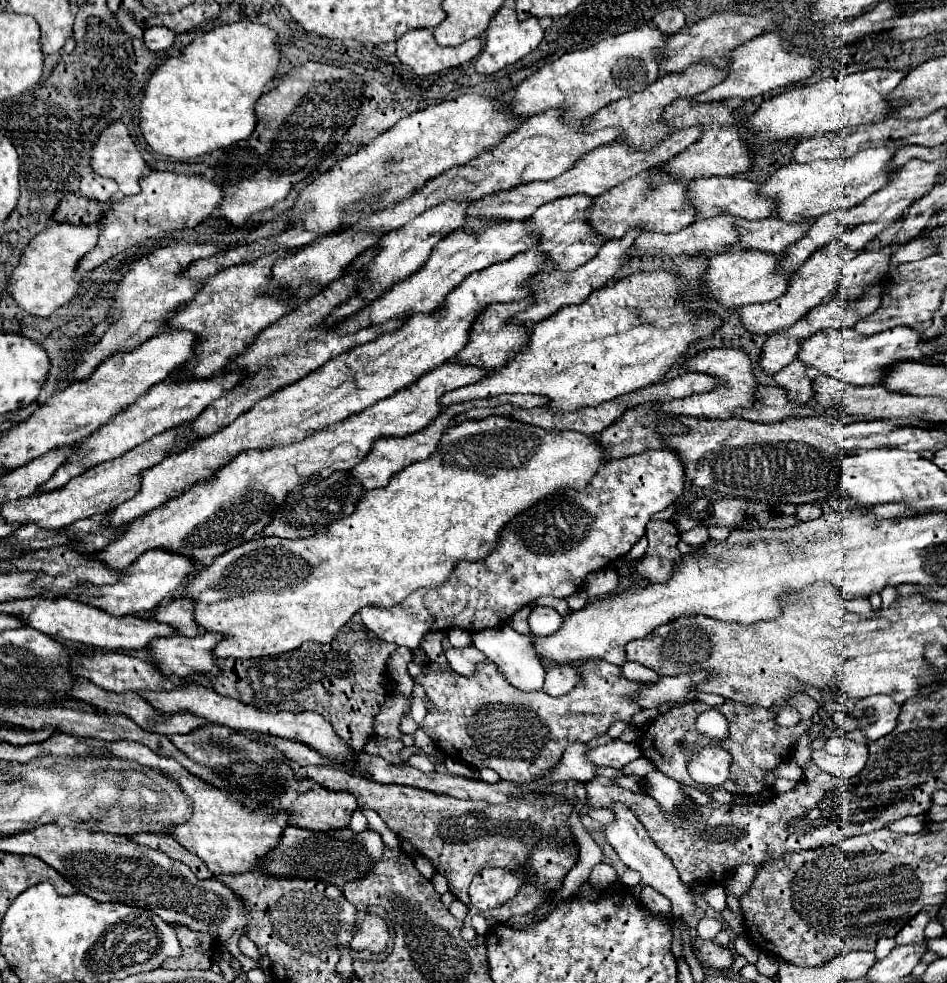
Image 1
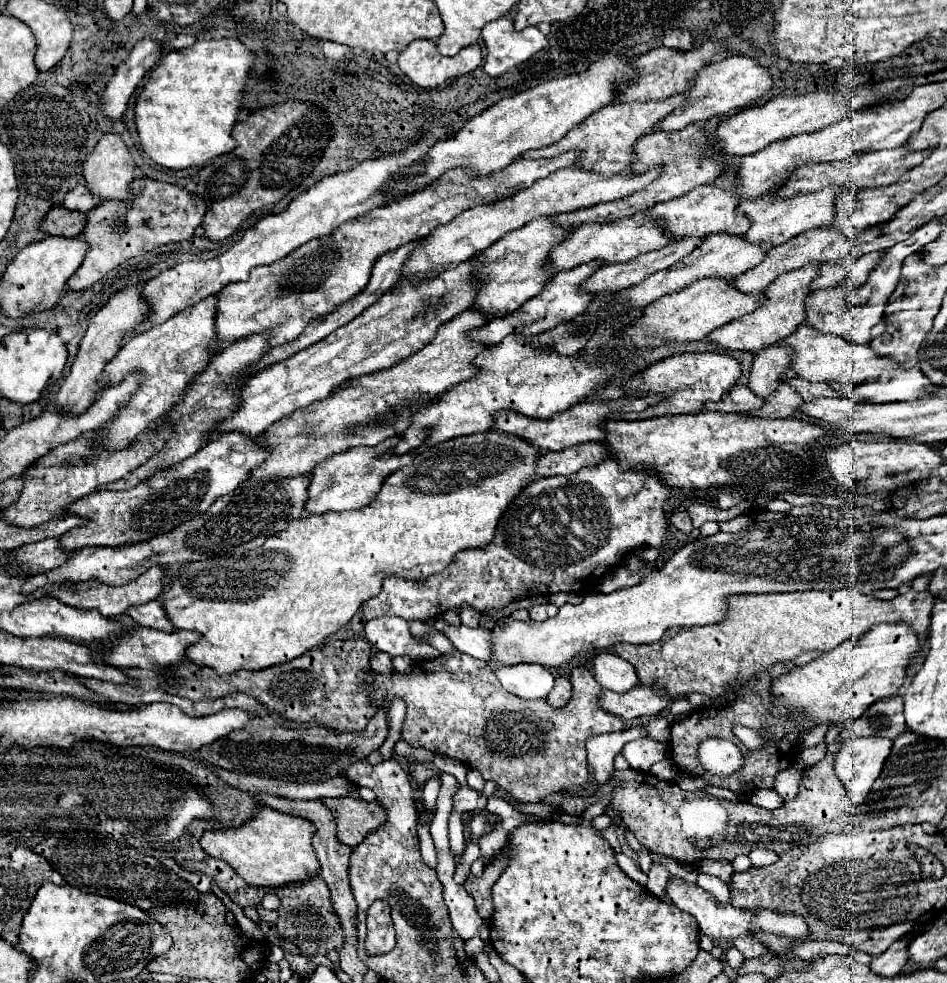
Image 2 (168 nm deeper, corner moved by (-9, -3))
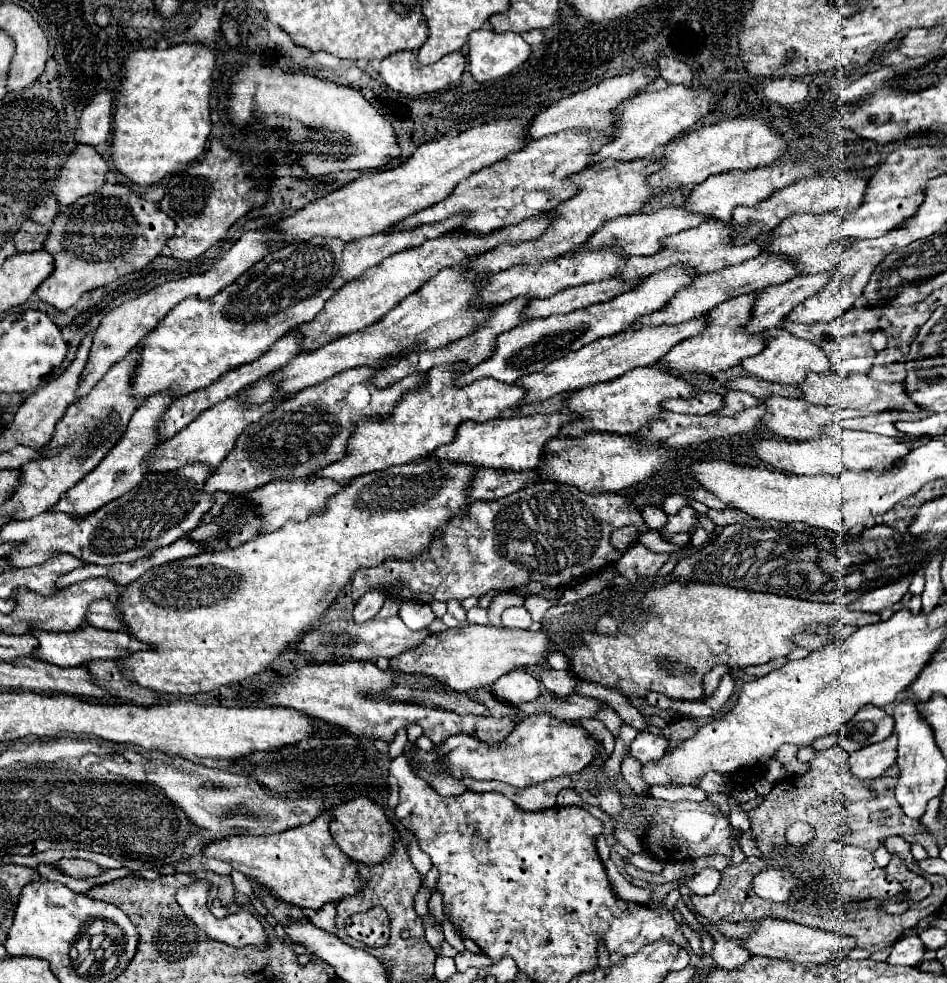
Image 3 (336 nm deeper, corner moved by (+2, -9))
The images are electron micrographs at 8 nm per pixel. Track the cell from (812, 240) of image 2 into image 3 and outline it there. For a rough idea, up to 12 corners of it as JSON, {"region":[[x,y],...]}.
{"region":[[760,254],[702,274],[626,330],[672,326],[740,294],[798,276],[788,258]]}

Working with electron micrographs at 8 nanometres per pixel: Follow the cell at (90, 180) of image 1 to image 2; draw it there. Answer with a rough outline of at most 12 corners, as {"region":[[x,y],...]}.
{"region":[[75,186],[61,202],[65,208],[91,212],[103,202],[87,186]]}

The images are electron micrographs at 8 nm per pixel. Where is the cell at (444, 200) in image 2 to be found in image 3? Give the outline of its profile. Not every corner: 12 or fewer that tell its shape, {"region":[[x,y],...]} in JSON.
{"region":[[460,226],[264,256],[140,342],[132,396],[174,398],[252,362],[384,258]]}

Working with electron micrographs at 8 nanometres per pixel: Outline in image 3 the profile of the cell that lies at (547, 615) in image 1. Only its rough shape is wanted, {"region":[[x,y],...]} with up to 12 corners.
{"region":[[508,608],[502,614],[506,628],[530,628],[526,608]]}

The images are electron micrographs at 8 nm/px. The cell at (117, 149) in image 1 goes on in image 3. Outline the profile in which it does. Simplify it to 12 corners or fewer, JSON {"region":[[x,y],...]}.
{"region":[[78,146],[52,194],[70,206],[96,192],[108,164],[92,146]]}

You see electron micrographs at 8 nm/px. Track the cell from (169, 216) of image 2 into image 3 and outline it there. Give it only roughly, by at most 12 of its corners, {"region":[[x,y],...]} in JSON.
{"region":[[104,184],[62,206],[36,296],[68,310],[150,264],[176,224]]}

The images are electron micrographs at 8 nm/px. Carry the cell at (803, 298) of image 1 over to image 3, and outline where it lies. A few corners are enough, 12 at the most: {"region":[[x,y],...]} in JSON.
{"region":[[756,294],[720,302],[658,364],[716,374],[764,350],[742,328]]}

